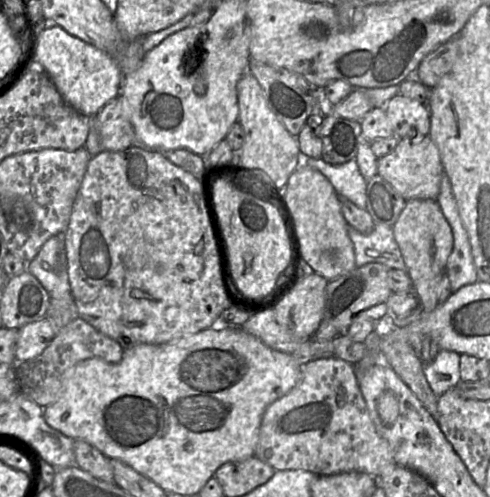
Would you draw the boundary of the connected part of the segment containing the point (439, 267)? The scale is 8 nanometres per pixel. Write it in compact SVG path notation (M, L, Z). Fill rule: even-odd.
M412 199L406 202L393 231L424 311L431 312L438 306L437 286L446 274L447 260L454 246L451 226L437 200Z

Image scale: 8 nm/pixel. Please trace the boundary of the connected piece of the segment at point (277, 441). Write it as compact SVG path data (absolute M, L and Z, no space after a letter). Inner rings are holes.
M339 358L317 359L301 367L295 387L266 409L256 456L275 470L304 470L322 476L357 471L379 479L390 474L397 465L388 441L377 432L370 417L355 365Z

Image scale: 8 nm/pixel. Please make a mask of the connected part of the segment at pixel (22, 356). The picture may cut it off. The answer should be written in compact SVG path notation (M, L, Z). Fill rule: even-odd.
M47 318L28 323L18 329L18 332L16 362L24 362L40 355L57 334Z

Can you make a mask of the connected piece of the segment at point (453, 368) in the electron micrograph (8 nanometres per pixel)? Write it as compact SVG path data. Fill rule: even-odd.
M440 350L432 362L423 365L423 371L434 394L440 397L460 381L460 354Z

